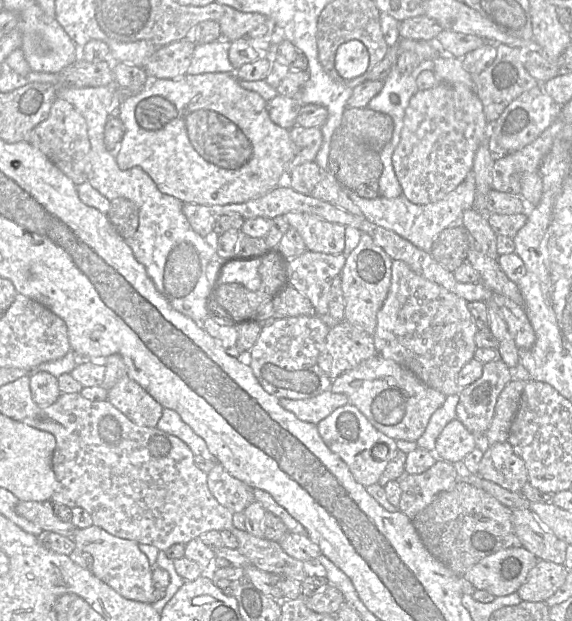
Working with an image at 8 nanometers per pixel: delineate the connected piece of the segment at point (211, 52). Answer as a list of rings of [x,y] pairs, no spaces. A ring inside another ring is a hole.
[[[222,38],[212,43],[196,45],[186,74],[235,74],[236,70],[231,65],[228,57],[230,43],[231,42]]]

